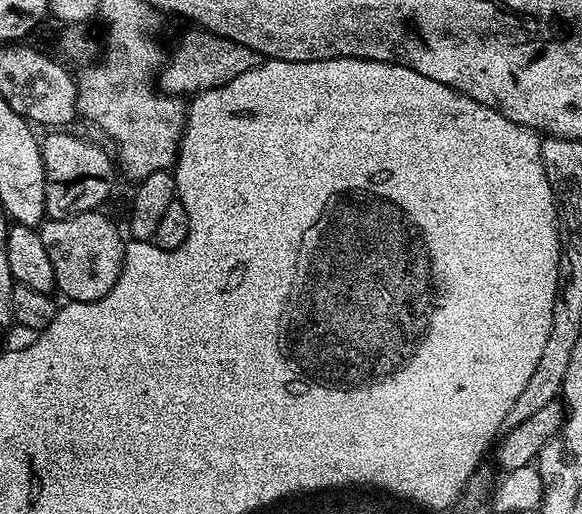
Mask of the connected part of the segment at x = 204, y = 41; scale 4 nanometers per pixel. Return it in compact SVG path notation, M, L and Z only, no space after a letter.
M190 28L190 31L179 40L178 47L171 54L169 51L156 79L156 85L159 91L167 96L202 94L206 90L228 84L228 80L236 80L236 76L244 72L252 72L252 68L259 66L263 60L261 54L248 48L248 44L236 44L236 40L211 34L208 30Z

